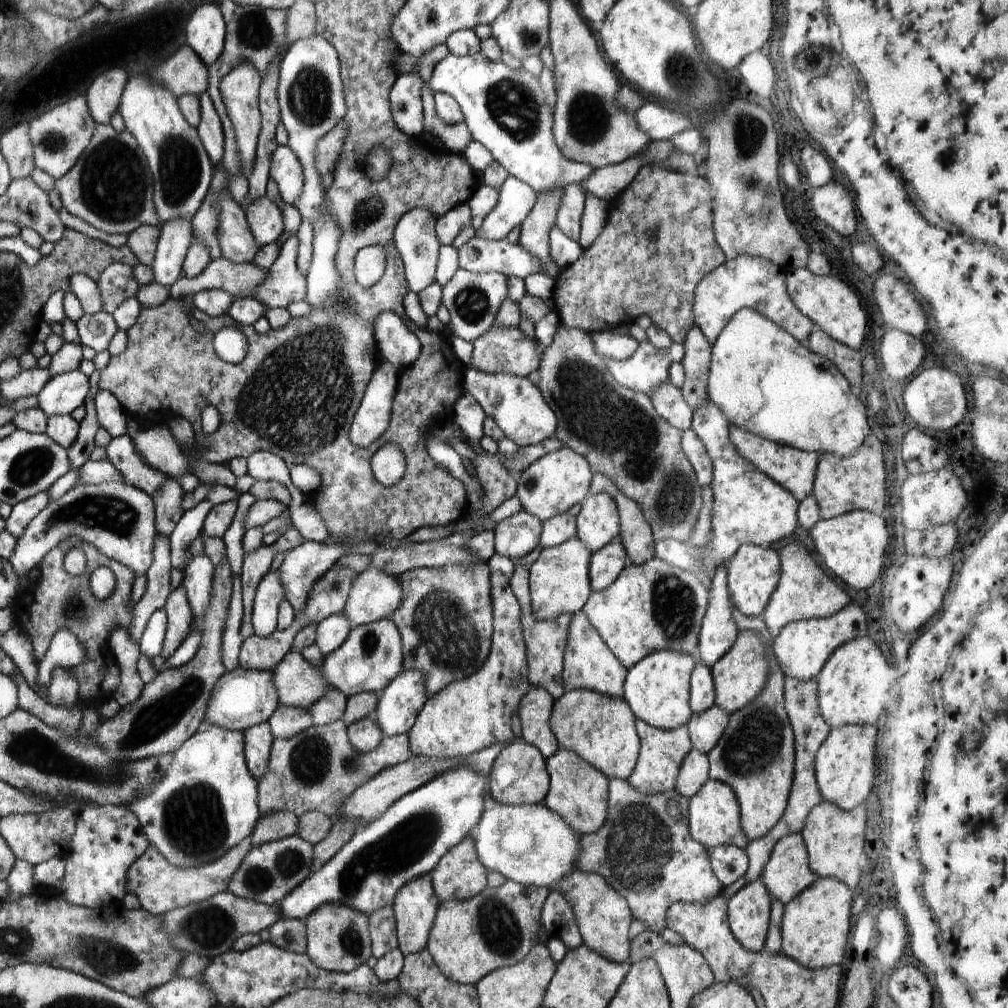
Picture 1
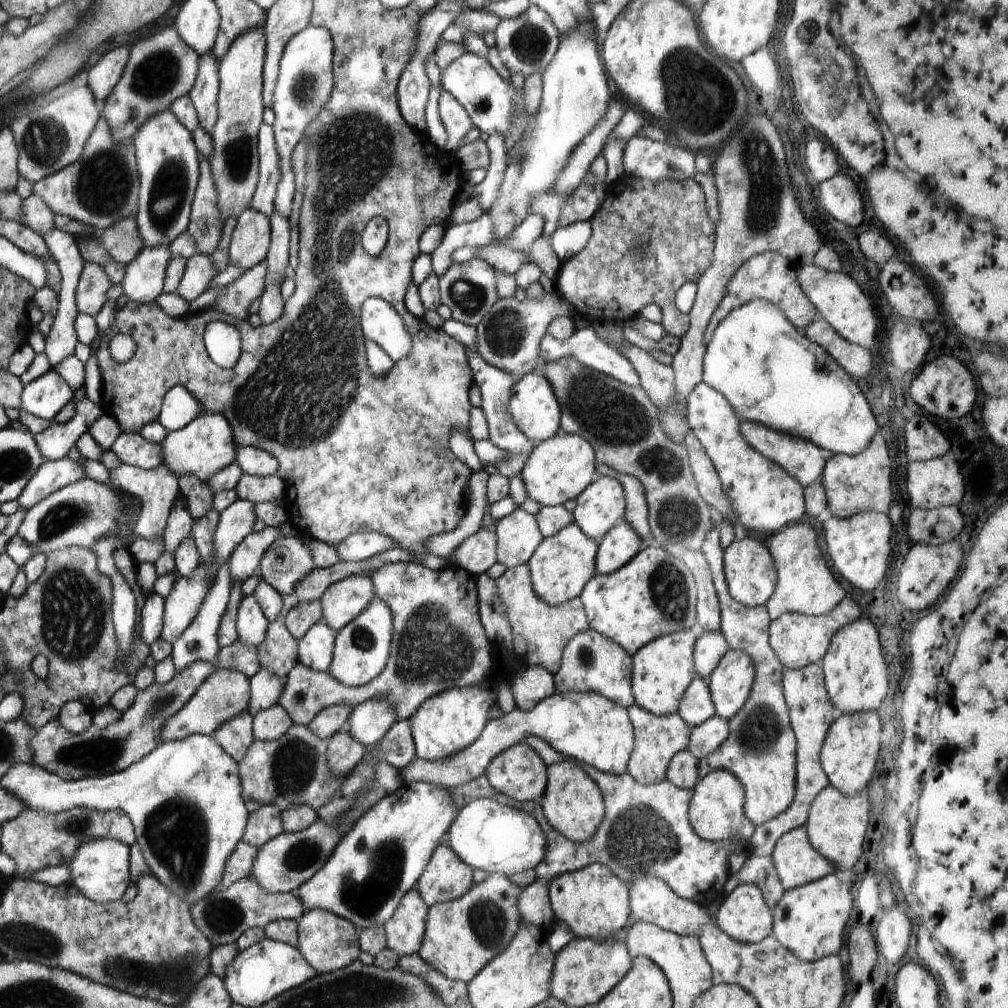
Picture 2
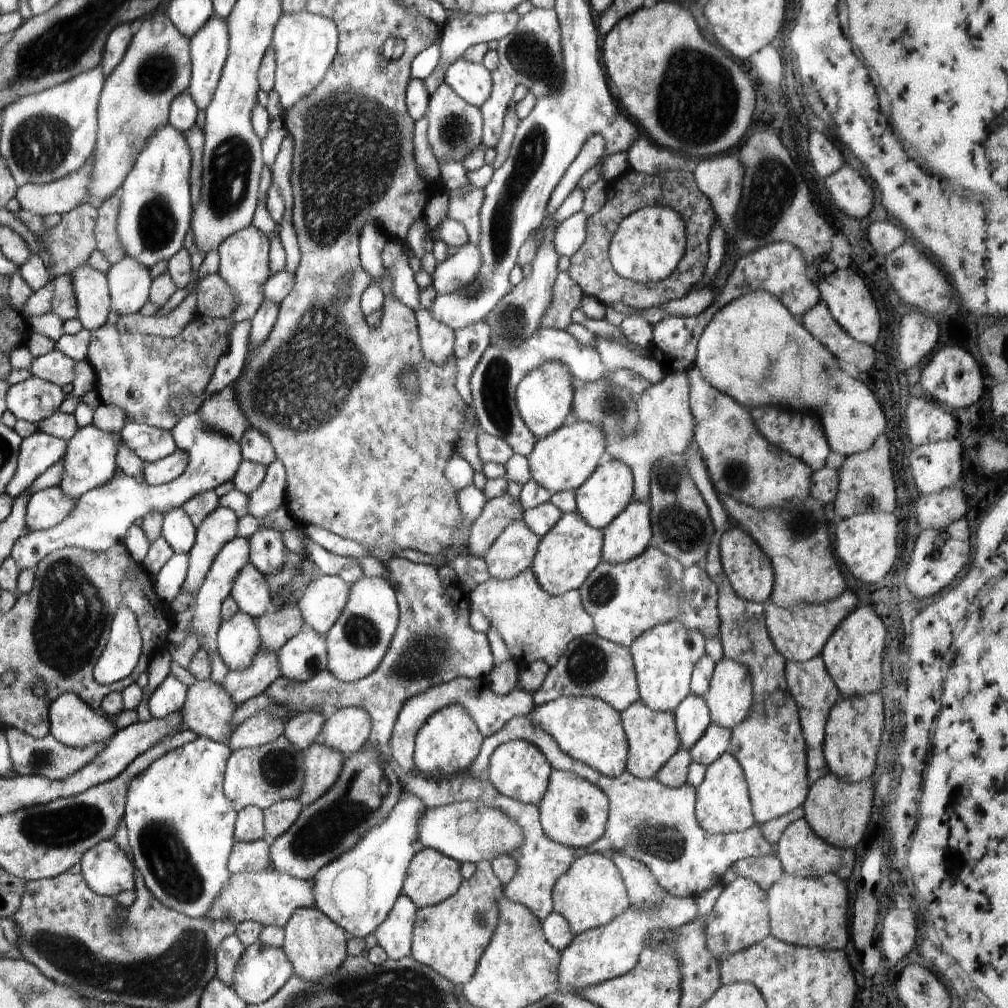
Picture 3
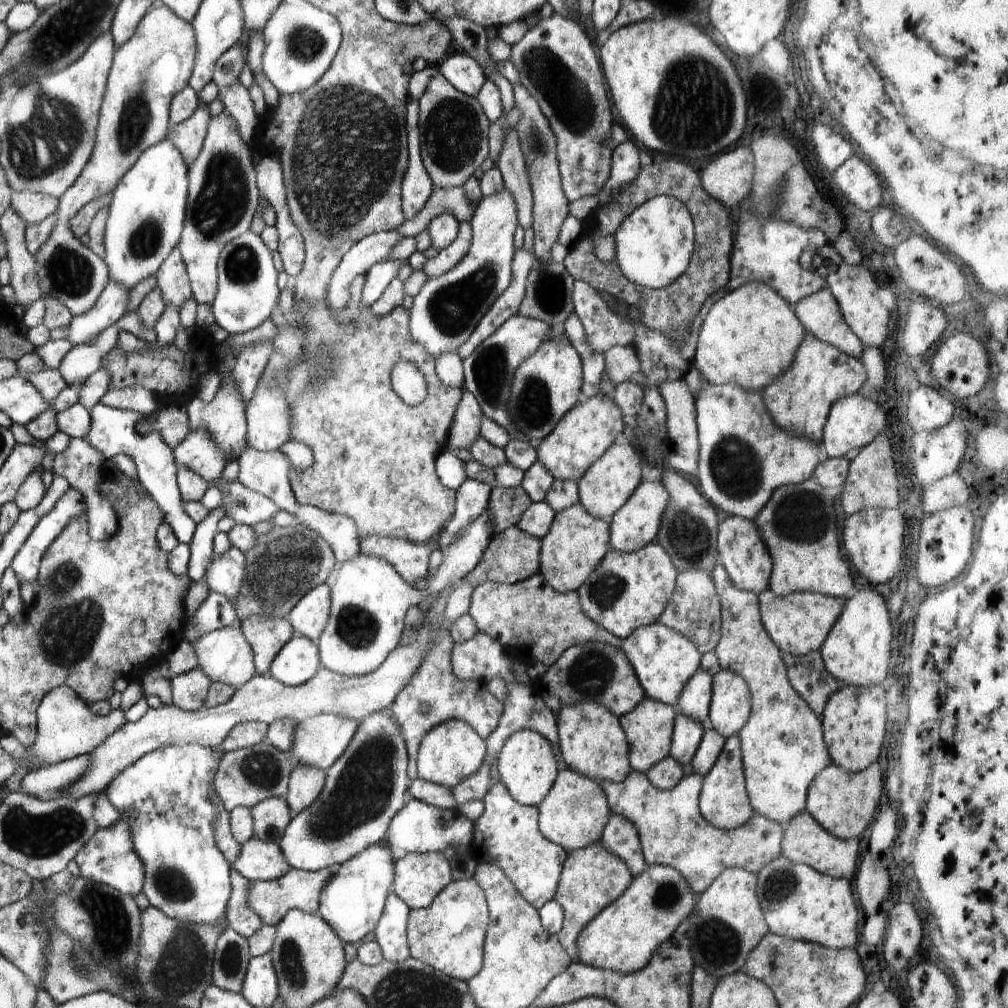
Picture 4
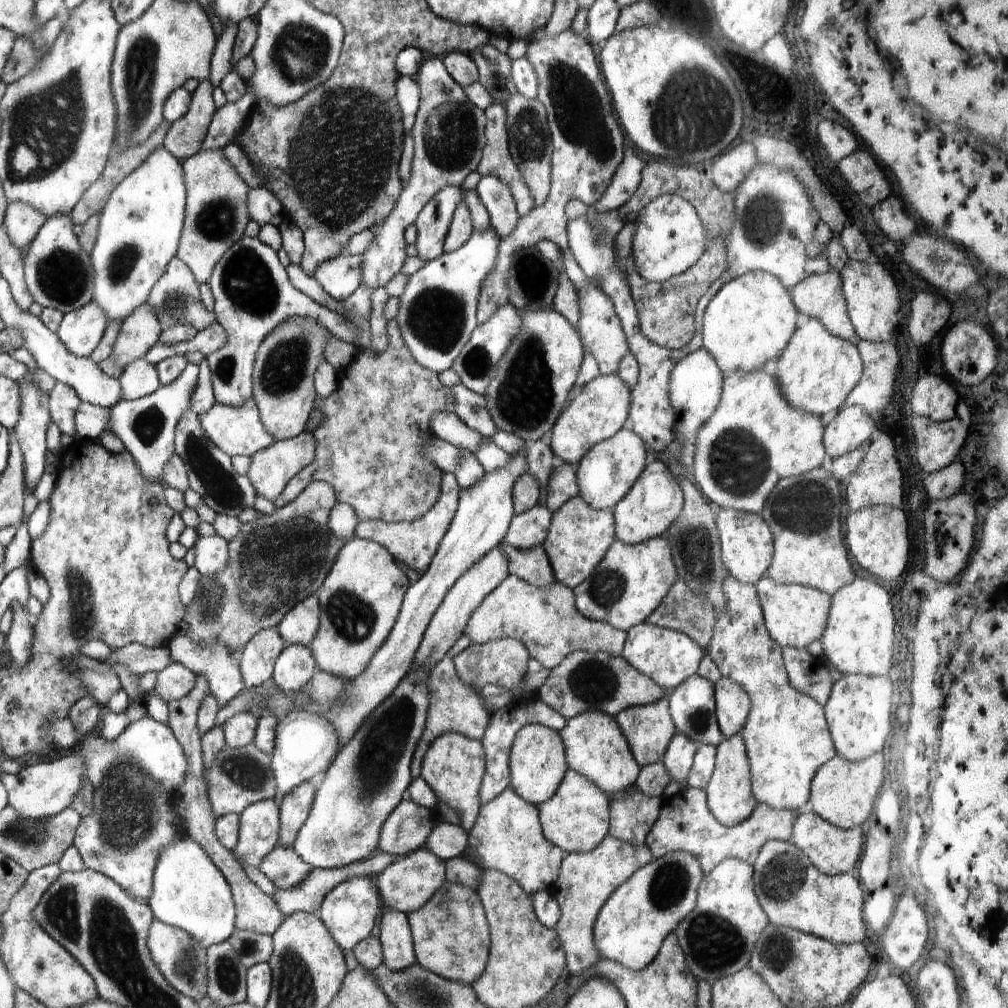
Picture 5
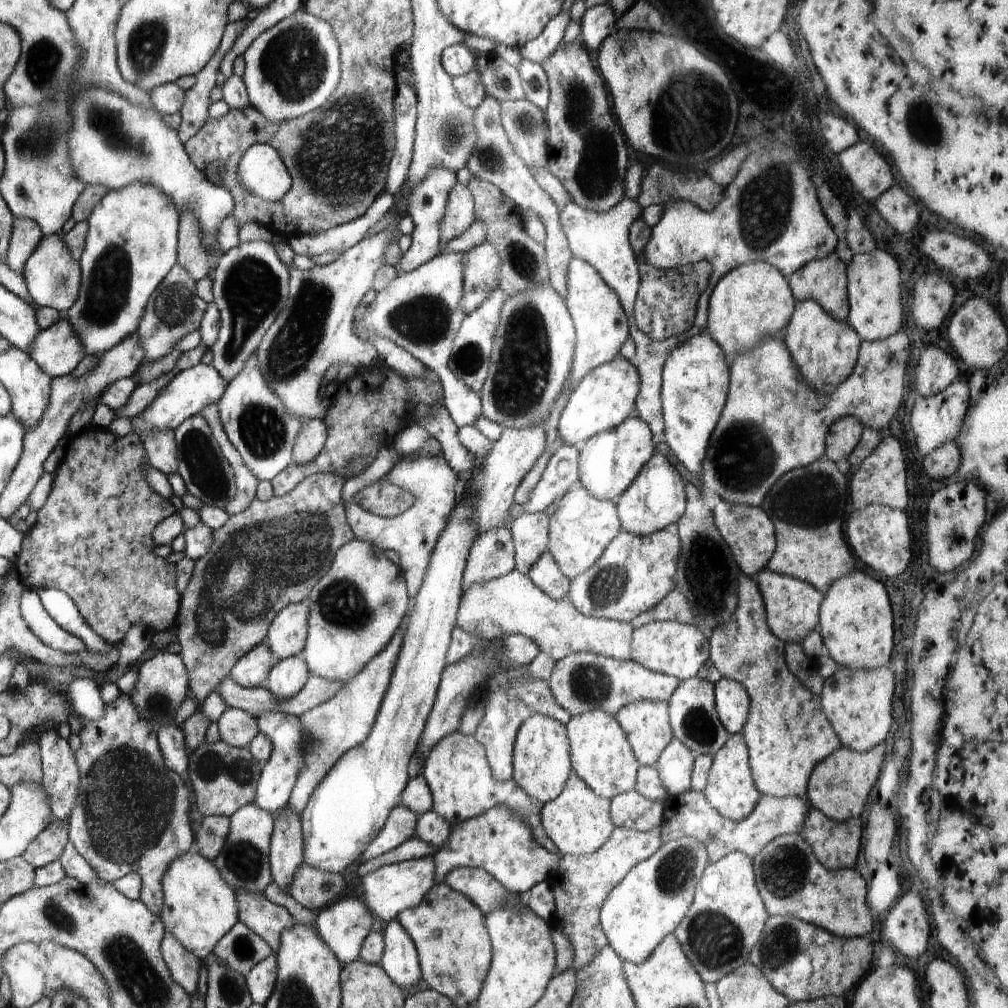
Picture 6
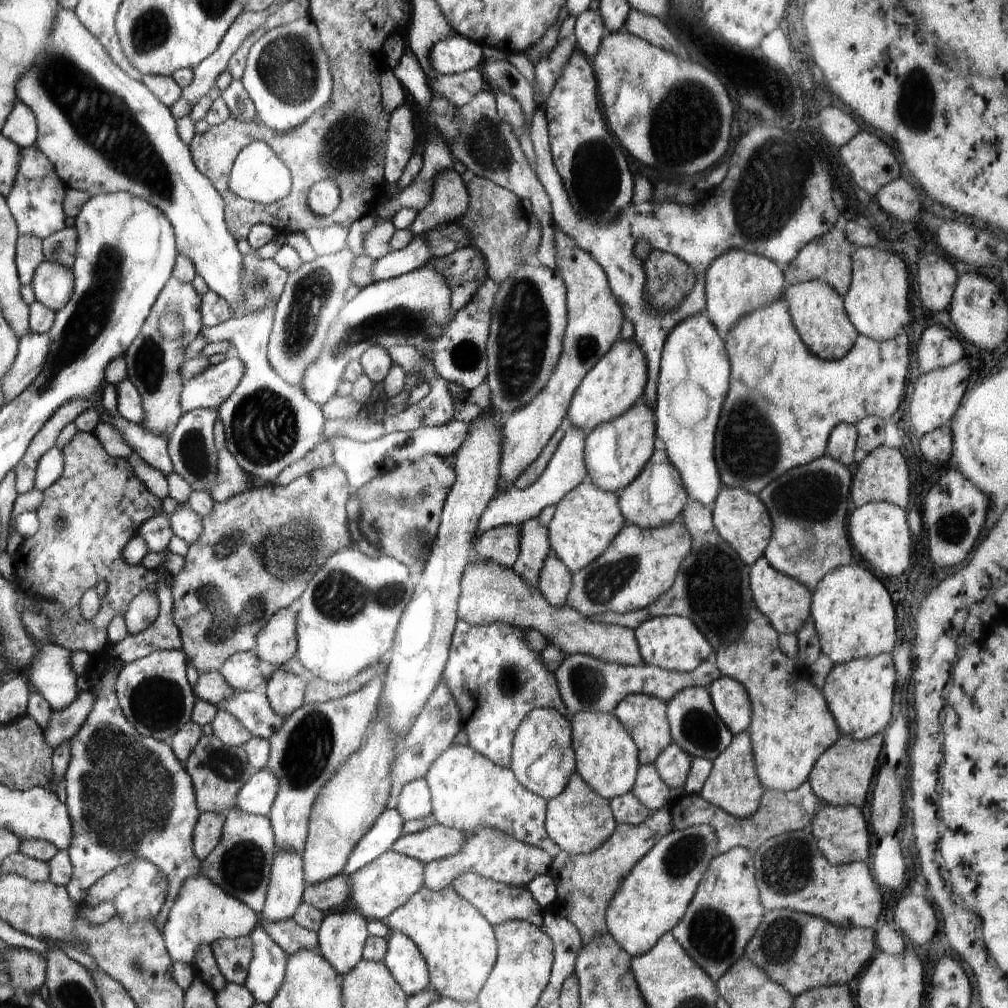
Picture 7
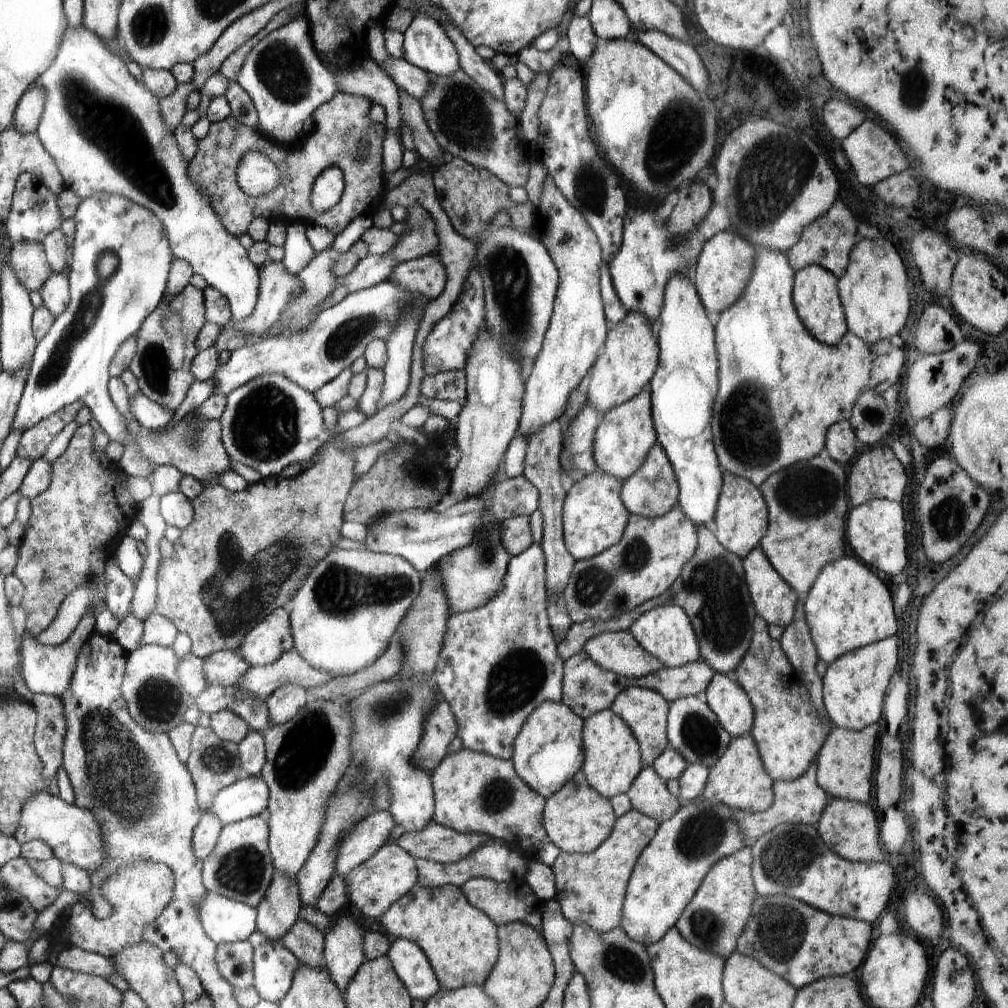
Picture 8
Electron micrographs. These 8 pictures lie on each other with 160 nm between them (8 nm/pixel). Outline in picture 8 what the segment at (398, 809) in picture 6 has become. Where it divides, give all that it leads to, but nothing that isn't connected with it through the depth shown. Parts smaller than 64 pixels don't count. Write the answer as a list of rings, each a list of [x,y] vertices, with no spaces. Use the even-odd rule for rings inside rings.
[[[371,811],[362,822],[355,826],[344,837],[338,846],[336,874],[347,875],[358,865],[366,862],[391,836],[395,822],[390,811]]]

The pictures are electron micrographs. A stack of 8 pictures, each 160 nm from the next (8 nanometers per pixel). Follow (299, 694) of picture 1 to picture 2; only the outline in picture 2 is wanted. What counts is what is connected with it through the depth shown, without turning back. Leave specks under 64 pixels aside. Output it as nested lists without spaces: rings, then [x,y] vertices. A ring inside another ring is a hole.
[[[377,596],[352,622],[337,632],[328,672],[343,685],[363,687],[386,666],[393,641],[393,616],[389,606]],[[260,669],[253,677],[250,677],[251,705],[248,712],[254,715],[258,711],[276,705],[285,689],[286,681],[286,677],[268,669]]]

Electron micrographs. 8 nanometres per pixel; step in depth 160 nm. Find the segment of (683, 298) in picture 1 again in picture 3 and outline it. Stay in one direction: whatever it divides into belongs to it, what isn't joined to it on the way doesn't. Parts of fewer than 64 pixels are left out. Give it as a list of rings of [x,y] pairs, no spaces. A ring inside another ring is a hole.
[[[628,168],[612,181],[605,181],[606,200],[604,206],[587,218],[586,240],[570,257],[567,273],[578,284],[584,295],[597,298],[604,306],[624,302],[636,310],[656,308],[670,300],[682,298],[694,284],[704,278],[709,257],[709,236],[717,216],[710,199],[698,188],[691,170],[678,171],[670,178],[660,175],[645,175]],[[651,206],[672,207],[684,221],[685,251],[676,268],[666,278],[637,283],[621,277],[611,265],[608,249],[619,222],[633,212]]]

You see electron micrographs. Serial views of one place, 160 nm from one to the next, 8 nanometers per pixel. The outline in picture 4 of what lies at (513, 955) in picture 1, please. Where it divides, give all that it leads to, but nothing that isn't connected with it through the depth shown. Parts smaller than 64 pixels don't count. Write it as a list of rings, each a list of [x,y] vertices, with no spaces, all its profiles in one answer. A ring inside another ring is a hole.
[[[474,877],[452,881],[423,909],[412,909],[407,920],[410,957],[449,977],[467,982],[483,965],[489,908],[484,889]]]

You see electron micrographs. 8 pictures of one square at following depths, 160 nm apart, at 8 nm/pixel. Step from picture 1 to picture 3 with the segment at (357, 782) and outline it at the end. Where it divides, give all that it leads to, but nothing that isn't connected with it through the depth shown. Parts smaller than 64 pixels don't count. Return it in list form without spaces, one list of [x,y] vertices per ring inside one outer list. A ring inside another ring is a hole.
[[[484,679],[454,680],[430,687],[421,695],[409,698],[399,710],[396,724],[391,732],[390,746],[393,764],[397,770],[406,774],[416,770],[413,754],[415,738],[426,719],[441,708],[460,703],[473,718],[483,737],[492,736],[514,717],[526,717],[534,707],[533,696],[526,691],[514,687],[507,695],[497,695]],[[286,735],[256,748],[232,750],[224,773],[225,795],[237,811],[248,805],[267,809],[286,799],[298,799],[305,778],[304,753]]]

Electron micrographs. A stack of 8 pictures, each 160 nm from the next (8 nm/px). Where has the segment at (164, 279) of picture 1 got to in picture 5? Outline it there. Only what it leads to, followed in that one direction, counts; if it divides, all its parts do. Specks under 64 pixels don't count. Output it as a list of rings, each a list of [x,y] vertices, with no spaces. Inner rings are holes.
[[[92,300],[77,311],[64,313],[56,334],[76,356],[89,357],[105,336],[108,321],[106,311]]]

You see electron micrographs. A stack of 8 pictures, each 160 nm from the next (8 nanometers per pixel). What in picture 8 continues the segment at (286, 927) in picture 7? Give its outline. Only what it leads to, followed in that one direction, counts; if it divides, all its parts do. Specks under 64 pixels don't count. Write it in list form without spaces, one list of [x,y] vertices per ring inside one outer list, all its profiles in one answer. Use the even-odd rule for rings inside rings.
[[[300,918],[280,938],[283,946],[290,950],[300,964],[311,967],[324,965],[324,941],[325,933]]]

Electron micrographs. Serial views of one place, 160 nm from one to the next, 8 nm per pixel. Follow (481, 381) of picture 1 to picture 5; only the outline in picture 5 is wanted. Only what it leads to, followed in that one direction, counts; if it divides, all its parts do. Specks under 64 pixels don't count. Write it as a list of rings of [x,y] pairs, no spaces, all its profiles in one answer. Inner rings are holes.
[[[556,309],[522,311],[521,329],[499,362],[496,374],[490,381],[486,394],[487,409],[500,431],[515,434],[530,443],[544,441],[550,445],[550,434],[562,412],[562,406],[577,381],[584,350],[577,328]]]

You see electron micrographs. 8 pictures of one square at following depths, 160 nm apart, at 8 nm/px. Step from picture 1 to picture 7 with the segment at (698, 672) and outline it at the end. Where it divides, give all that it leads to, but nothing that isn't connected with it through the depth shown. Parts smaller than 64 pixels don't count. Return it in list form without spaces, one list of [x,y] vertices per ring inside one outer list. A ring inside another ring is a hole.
[[[672,742],[656,760],[653,765],[658,770],[658,775],[671,788],[682,788],[686,784],[686,778],[691,768],[691,758]]]

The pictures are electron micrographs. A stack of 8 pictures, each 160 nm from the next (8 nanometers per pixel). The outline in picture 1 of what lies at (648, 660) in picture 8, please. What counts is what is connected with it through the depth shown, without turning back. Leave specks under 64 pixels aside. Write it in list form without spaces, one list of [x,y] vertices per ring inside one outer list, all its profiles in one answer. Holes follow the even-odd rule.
[[[517,564],[510,579],[510,586],[521,608],[521,627],[525,638],[528,661],[528,678],[532,687],[540,687],[554,700],[558,700],[565,692],[563,687],[563,658],[568,642],[568,631],[573,615],[561,614],[558,618],[539,621],[531,609],[529,591],[529,569]]]

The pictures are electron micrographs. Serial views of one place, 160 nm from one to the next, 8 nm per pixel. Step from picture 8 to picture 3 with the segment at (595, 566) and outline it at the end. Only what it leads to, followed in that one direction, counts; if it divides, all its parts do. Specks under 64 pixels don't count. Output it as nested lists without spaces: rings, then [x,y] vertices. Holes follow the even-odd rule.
[[[654,546],[625,563],[600,561],[579,588],[582,606],[593,618],[594,633],[630,648],[648,629],[674,621],[681,613],[683,572],[684,568],[676,558]]]

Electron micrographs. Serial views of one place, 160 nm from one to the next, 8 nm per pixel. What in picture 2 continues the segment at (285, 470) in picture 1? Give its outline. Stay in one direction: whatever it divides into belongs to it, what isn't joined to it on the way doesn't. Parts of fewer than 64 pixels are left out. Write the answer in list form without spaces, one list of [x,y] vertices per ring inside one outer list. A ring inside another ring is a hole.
[[[240,447],[235,452],[236,462],[243,473],[261,477],[276,475],[279,464],[273,454],[254,447]]]

